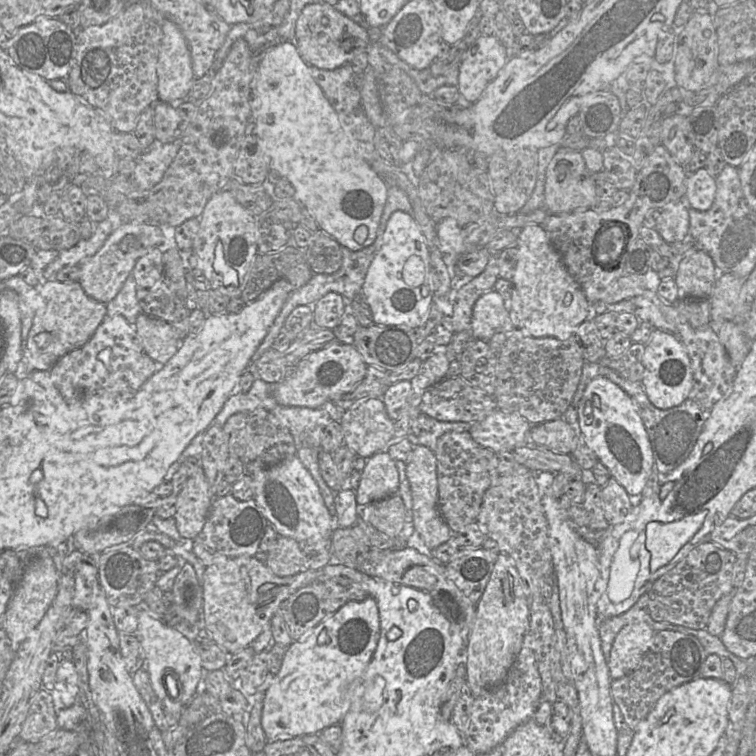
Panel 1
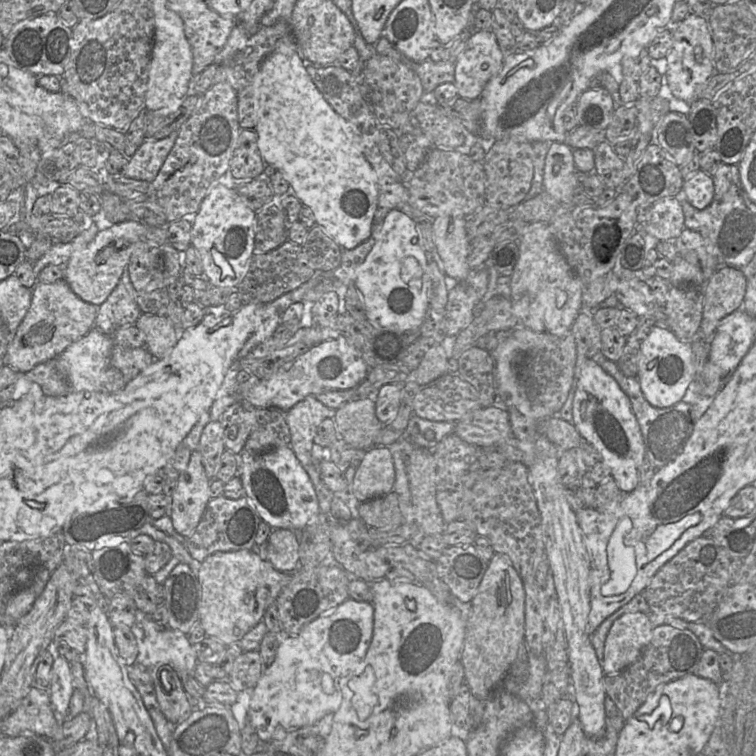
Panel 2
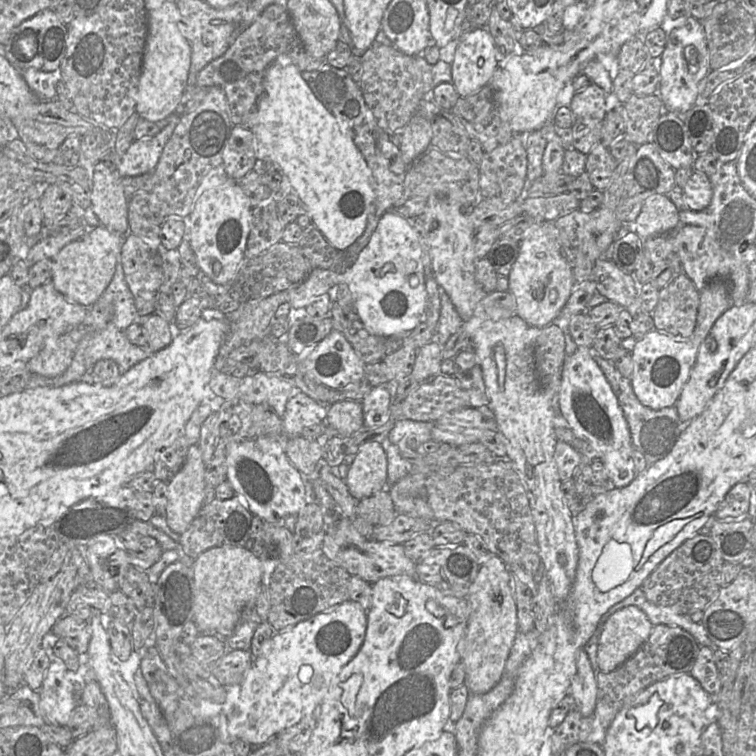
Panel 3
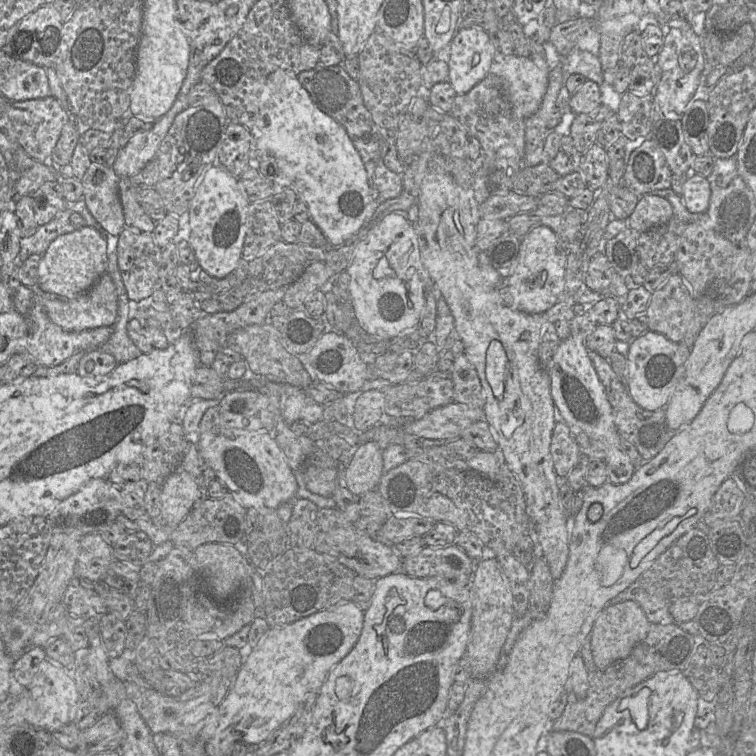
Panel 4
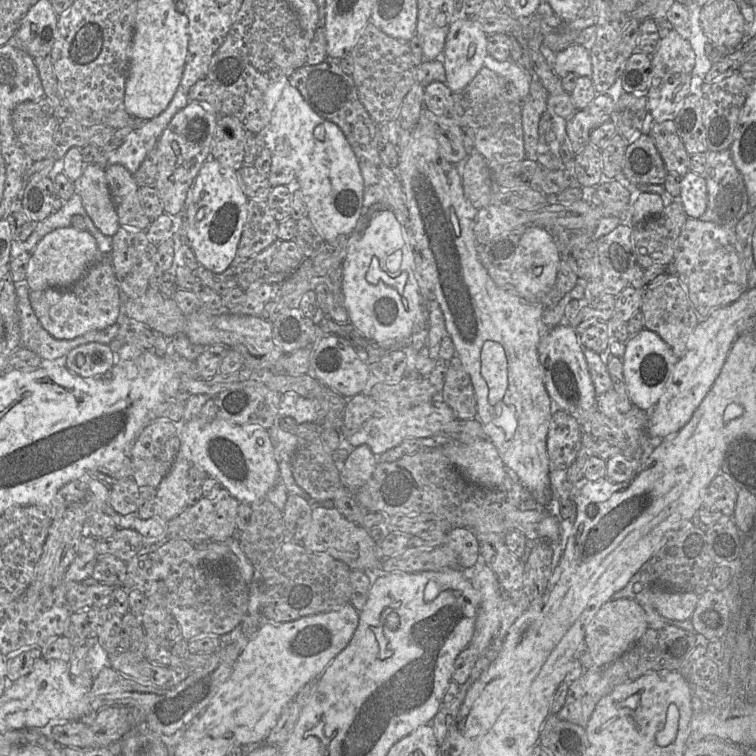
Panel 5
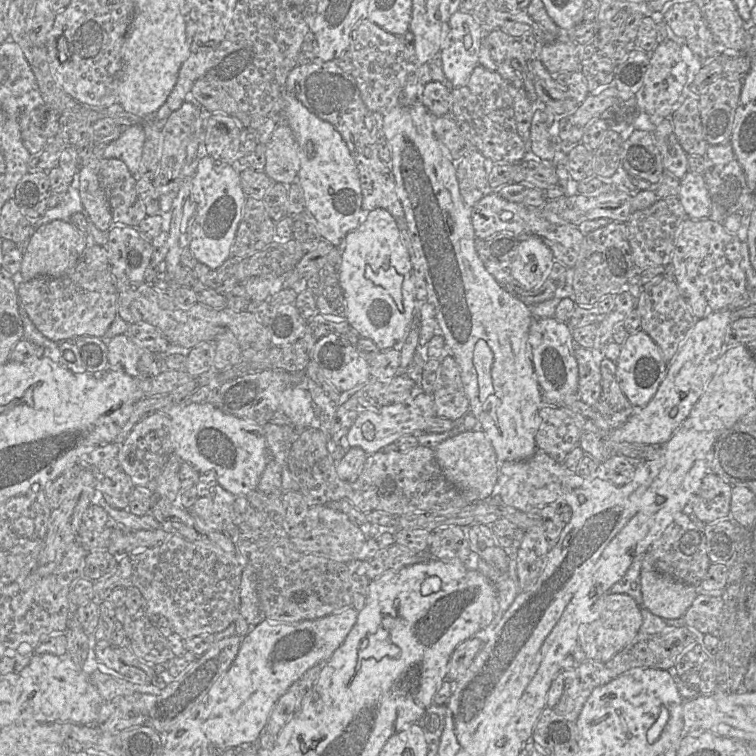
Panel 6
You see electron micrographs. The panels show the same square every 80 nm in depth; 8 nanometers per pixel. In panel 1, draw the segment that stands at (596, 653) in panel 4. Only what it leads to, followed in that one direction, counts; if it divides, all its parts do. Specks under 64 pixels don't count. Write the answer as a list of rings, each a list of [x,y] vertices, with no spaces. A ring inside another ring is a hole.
[[[645,622],[628,624],[619,631],[607,661],[612,679],[621,678],[640,665],[652,644],[654,633]]]

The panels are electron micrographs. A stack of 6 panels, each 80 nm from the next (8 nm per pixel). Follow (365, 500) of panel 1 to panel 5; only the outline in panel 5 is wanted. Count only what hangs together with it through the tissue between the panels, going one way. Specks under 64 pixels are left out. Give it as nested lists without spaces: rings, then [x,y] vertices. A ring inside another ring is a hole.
[[[366,444],[355,447],[344,461],[339,472],[343,485],[351,491],[363,487],[371,478],[378,463],[378,457]]]

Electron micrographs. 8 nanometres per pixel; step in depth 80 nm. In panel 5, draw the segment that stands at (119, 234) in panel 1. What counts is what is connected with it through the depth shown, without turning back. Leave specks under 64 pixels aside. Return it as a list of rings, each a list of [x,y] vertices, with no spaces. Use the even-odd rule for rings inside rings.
[[[74,227],[56,229],[39,241],[31,253],[25,284],[30,291],[69,288],[101,257],[95,238],[87,230]]]

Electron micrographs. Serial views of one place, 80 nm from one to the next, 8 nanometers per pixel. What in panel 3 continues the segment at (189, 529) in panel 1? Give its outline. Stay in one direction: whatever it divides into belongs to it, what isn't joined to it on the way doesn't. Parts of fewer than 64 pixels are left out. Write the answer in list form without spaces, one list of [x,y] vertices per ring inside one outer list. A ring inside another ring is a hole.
[[[197,444],[189,445],[184,464],[169,480],[165,518],[169,528],[184,533],[205,504],[205,467]]]

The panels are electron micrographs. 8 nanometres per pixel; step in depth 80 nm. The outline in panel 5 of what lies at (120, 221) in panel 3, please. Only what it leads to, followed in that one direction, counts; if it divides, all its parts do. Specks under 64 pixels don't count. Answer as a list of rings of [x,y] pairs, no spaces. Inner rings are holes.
[[[85,164],[80,178],[74,181],[74,185],[85,211],[96,228],[106,237],[115,235],[120,224],[104,168],[95,164]]]

